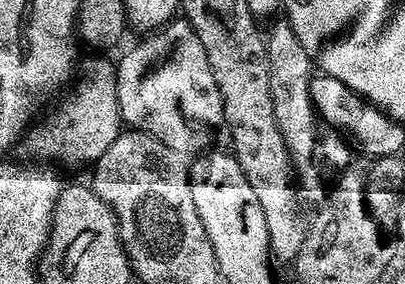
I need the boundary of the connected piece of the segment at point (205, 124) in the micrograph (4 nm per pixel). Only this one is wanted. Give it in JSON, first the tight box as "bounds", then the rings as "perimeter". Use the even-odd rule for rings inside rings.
{"bounds":[117,17,223,157],"perimeter":[[[174,17],[164,27],[146,34],[142,43],[137,43],[117,68],[117,100],[121,110],[122,124],[132,130],[153,135],[167,149],[186,157],[196,156],[210,146],[209,127],[221,127],[223,123],[223,97],[219,85],[215,85],[215,73],[207,61],[207,53],[197,34],[184,17]]]}

